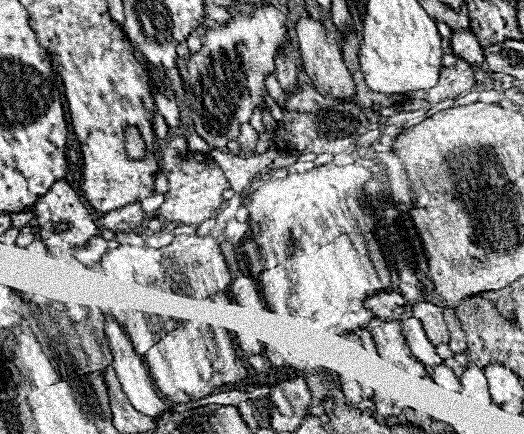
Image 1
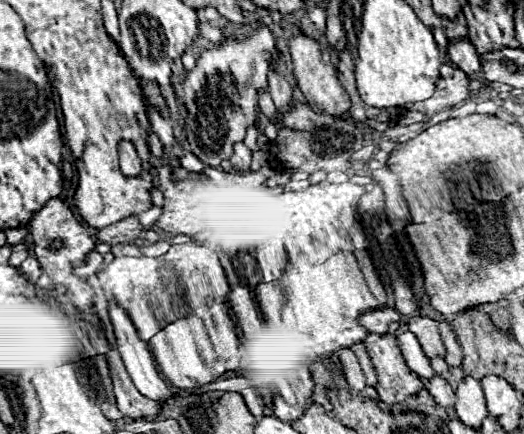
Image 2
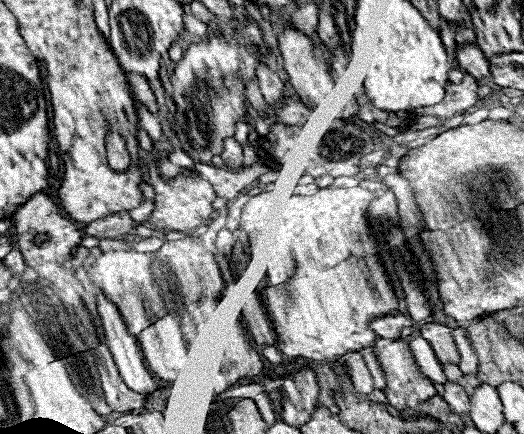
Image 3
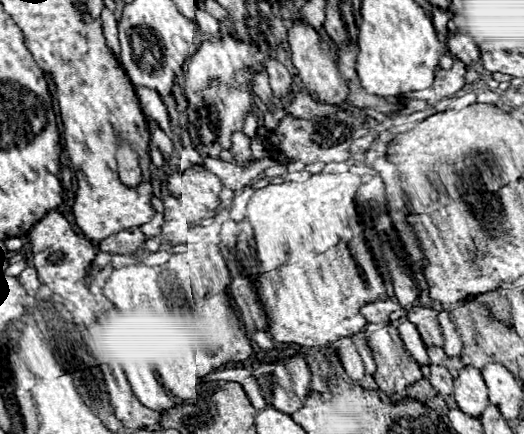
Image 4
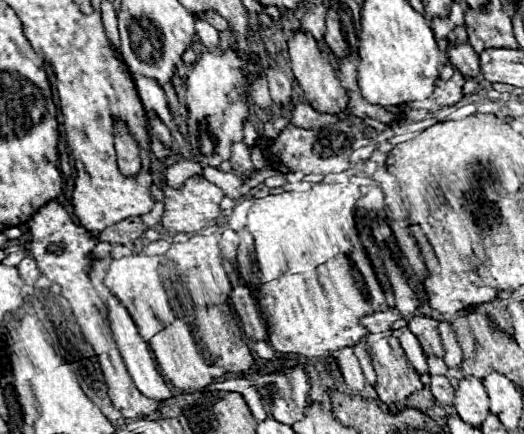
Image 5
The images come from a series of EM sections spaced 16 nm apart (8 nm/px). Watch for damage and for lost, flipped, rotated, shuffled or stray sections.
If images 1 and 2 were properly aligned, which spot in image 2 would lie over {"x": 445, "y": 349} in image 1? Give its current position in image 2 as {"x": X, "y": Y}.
{"x": 441, "y": 362}

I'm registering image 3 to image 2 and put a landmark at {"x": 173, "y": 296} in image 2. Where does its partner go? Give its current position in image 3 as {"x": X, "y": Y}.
{"x": 165, "y": 292}

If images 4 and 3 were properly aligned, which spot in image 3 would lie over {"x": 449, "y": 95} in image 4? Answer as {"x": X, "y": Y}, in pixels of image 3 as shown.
{"x": 461, "y": 111}

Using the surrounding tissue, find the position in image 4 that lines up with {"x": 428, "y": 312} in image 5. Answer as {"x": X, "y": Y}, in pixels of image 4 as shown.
{"x": 428, "y": 302}

